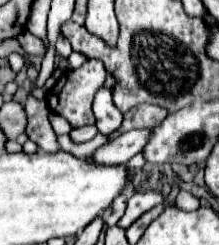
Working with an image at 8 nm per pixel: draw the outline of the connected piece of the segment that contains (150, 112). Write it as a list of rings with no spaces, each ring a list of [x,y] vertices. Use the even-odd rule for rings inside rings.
[[[144,102],[144,104],[138,104],[138,106],[130,108],[130,110],[124,114],[124,122],[122,122],[122,126],[120,126],[114,134],[110,134],[110,140],[116,138],[116,136],[122,134],[122,132],[132,130],[132,128],[140,130],[140,128],[156,126],[162,118],[166,118],[166,114],[168,114],[168,110],[162,108],[162,106],[146,104],[146,102]]]

